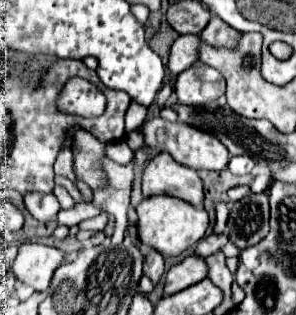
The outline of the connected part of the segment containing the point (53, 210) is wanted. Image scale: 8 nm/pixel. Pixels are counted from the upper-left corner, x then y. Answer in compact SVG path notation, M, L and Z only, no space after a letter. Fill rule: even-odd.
M25 194L25 206L39 222L55 220L61 206L53 194Z

